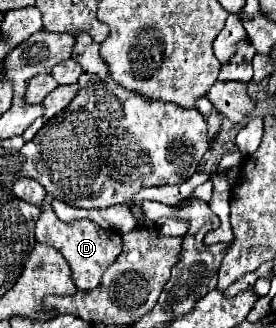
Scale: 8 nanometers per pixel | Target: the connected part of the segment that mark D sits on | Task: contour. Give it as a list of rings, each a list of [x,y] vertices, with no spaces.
[[[44,202],[41,208],[40,218],[36,222],[36,240],[42,244],[50,244],[56,248],[66,262],[72,268],[72,280],[78,290],[94,290],[100,284],[100,278],[104,270],[116,260],[116,256],[122,252],[122,238],[114,230],[104,230],[92,220],[72,220],[62,222],[50,202]]]

